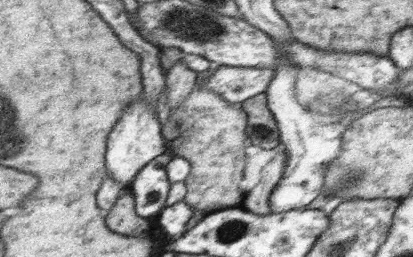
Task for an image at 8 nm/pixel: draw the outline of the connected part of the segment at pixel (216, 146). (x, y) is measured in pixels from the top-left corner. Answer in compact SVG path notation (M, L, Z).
M214 68L198 73L195 88L177 109L169 109L164 127L170 152L191 164L191 173L187 177L197 177L197 173L205 173L205 169L213 173L213 193L209 193L205 185L197 185L197 189L193 189L193 181L184 181L186 188L194 191L193 195L186 195L189 205L193 211L201 210L206 214L237 206L243 201L243 193L237 185L245 167L245 137L239 141L239 133L243 135L247 131L247 113L242 108L235 109L233 103L225 101L221 94L203 87L204 80L210 77L212 71Z

